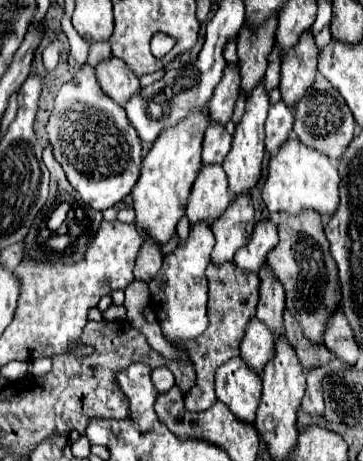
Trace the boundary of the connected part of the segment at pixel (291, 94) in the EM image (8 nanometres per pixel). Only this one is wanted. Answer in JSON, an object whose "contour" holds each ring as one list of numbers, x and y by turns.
{"contour":[[305,32,299,38,295,52,283,56,279,90,281,90,281,100,289,108,295,108,295,104,303,98,305,90,313,84,317,74,317,54,319,50,315,46,315,38,309,32]]}

